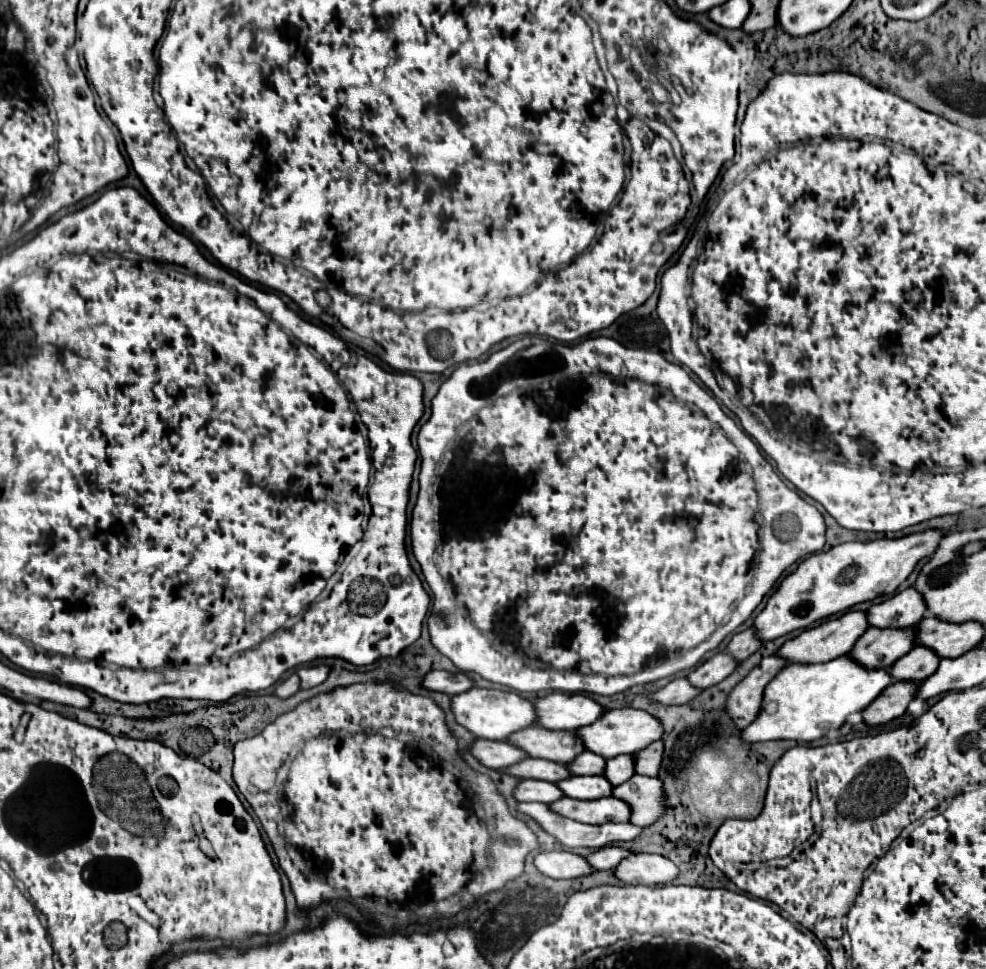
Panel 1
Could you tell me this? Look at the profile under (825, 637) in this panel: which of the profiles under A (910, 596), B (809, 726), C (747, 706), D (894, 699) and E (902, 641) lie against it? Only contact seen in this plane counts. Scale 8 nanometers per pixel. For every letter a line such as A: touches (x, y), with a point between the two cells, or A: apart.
A: touches (867, 620)
B: touches (820, 662)
C: touches (783, 658)
D: apart
E: touches (857, 640)

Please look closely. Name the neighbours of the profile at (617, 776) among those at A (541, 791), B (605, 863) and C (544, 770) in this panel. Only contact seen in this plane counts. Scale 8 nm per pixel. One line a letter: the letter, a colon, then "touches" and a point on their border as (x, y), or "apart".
A: apart
B: apart
C: apart

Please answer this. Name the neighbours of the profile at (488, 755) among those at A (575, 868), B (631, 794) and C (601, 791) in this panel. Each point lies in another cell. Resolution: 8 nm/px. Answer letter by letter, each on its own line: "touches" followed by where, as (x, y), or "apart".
A: apart
B: apart
C: apart

